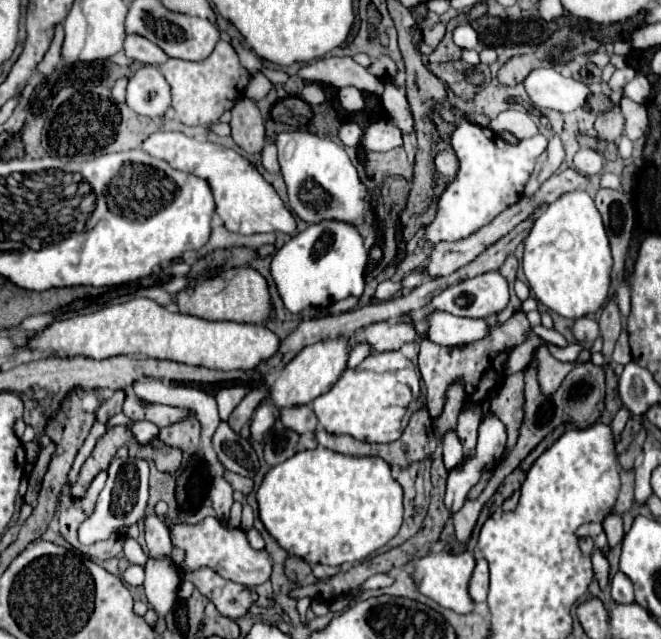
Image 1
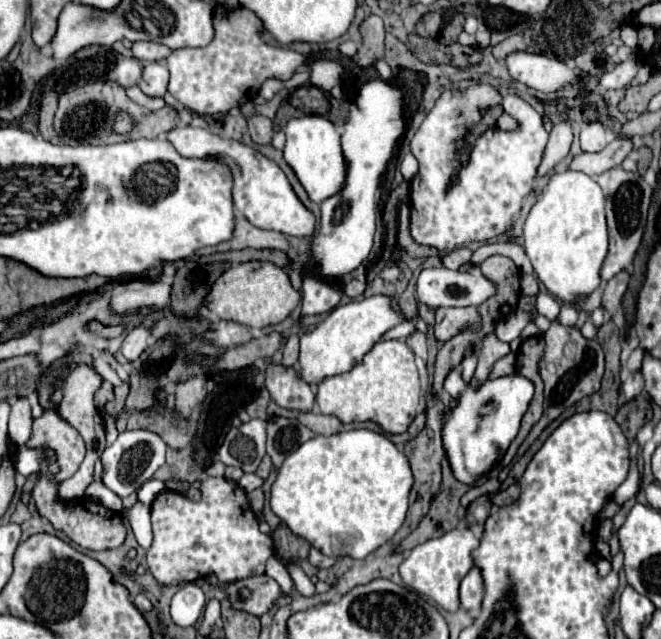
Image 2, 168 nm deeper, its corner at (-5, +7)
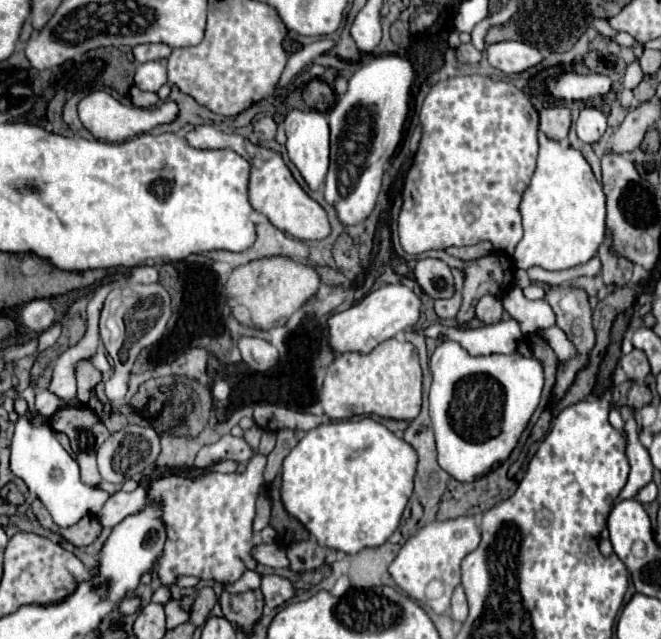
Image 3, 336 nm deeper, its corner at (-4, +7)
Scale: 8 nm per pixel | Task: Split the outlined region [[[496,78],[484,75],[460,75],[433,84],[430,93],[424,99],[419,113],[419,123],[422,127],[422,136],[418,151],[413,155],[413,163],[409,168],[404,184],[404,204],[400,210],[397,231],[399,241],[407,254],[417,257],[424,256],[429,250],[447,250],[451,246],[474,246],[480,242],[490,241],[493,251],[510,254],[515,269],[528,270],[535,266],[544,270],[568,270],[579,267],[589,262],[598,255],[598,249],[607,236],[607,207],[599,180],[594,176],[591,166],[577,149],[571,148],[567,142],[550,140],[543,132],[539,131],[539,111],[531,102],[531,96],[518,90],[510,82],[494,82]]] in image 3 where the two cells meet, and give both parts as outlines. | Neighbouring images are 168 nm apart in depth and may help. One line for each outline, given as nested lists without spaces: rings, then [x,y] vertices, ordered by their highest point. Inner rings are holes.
[[[460,75],[448,77],[447,79],[433,84],[430,93],[424,99],[422,109],[419,113],[419,123],[422,127],[422,136],[418,146],[418,151],[413,155],[413,163],[409,168],[404,184],[404,204],[400,210],[397,231],[400,236],[399,241],[407,254],[417,257],[424,256],[429,250],[447,250],[451,246],[474,246],[480,242],[490,241],[493,251],[513,254],[517,244],[523,237],[522,213],[519,212],[519,205],[522,202],[523,193],[530,185],[531,176],[537,165],[539,153],[539,111],[531,102],[531,96],[518,90],[510,82],[494,82],[496,78],[485,77],[484,75]]]
[[[539,131],[539,153],[537,165],[531,176],[530,185],[523,193],[519,205],[522,213],[523,237],[511,254],[515,269],[528,270],[535,266],[544,270],[568,270],[589,262],[598,255],[598,249],[607,236],[607,207],[599,180],[594,176],[591,166],[577,149],[571,148],[567,142],[550,140]]]

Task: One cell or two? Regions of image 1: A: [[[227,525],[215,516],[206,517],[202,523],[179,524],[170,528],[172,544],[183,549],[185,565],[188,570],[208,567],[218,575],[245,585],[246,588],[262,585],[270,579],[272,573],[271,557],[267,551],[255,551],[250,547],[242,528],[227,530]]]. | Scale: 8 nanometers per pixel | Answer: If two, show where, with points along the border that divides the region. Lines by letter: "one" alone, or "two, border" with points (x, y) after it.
A: one

